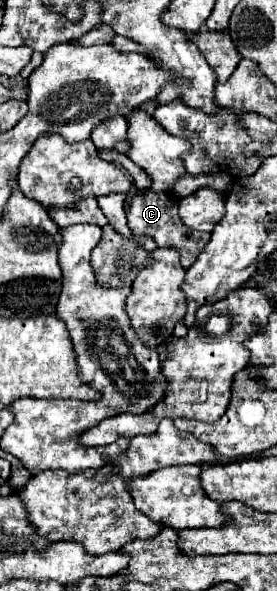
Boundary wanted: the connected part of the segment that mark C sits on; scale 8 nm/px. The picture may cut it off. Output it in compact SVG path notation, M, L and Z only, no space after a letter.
M144 190L144 192L136 192L126 208L126 218L128 218L128 228L132 232L132 236L150 236L158 248L174 248L180 252L180 264L184 270L188 270L198 254L206 248L210 234L206 232L198 232L192 228L186 228L178 216L178 204L176 200L172 200L174 196L166 194L166 192L152 192L152 190Z

